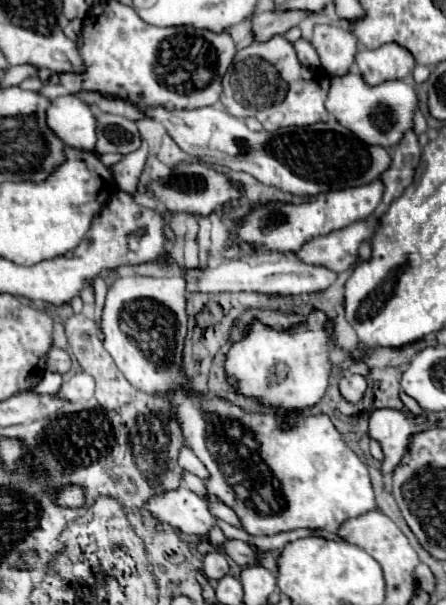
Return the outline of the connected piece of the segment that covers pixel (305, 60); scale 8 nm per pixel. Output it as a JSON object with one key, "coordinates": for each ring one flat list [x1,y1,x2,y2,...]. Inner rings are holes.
{"coordinates":[[299,39,299,41,295,41,293,45,295,51,297,51,297,57,299,57,299,61,301,61,301,65,305,65,305,67,309,67,309,69,319,69,319,67,321,67,319,55,317,55,315,47,313,47,309,41]]}

